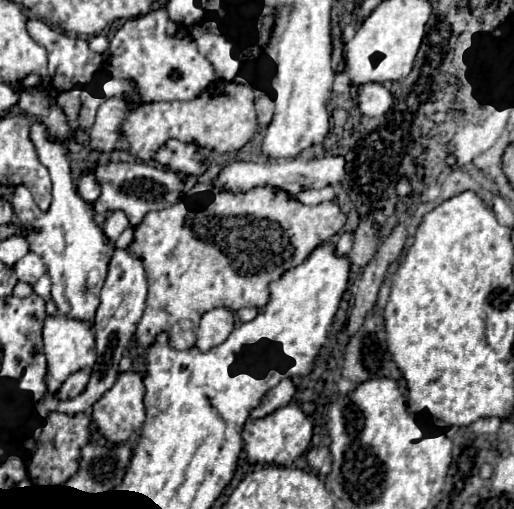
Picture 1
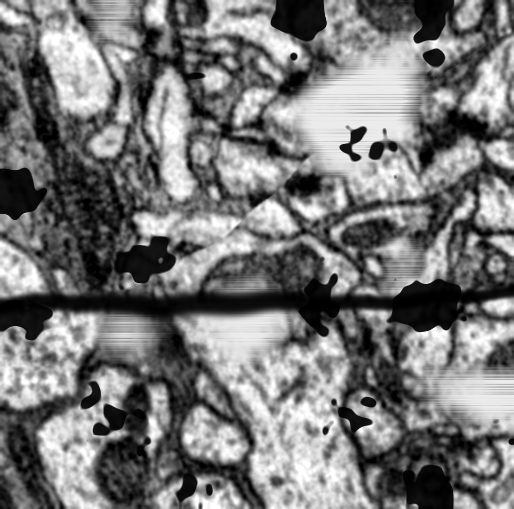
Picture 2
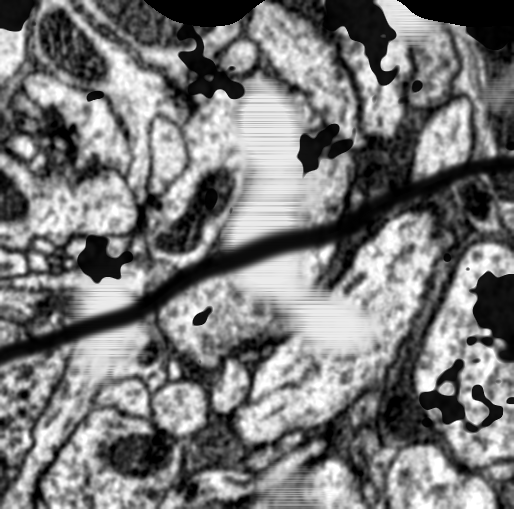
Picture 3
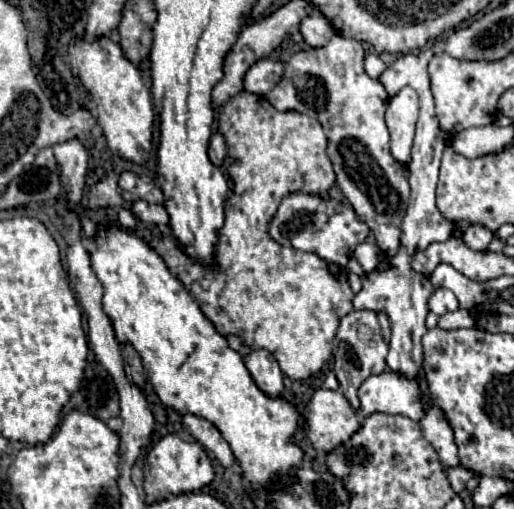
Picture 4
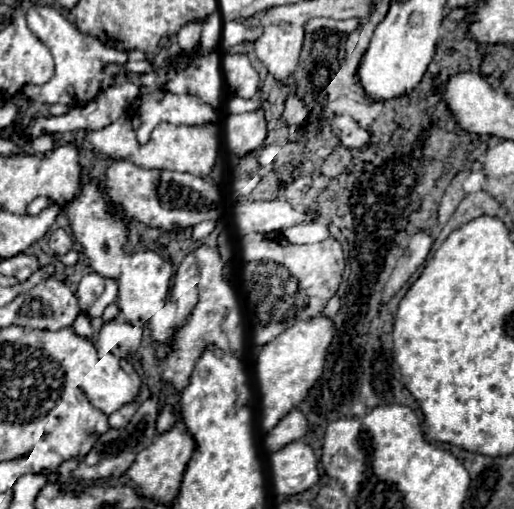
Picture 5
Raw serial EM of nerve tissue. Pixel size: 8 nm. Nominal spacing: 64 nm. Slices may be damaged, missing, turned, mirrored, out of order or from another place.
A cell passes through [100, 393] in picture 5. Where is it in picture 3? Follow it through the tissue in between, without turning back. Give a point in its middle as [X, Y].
[129, 396]

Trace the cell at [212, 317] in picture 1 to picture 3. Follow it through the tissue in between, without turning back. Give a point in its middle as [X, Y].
[230, 392]

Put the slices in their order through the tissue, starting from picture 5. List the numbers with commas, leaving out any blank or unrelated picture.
5, 2, 1, 4, 3

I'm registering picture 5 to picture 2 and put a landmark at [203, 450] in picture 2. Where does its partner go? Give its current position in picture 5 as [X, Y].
[297, 485]

